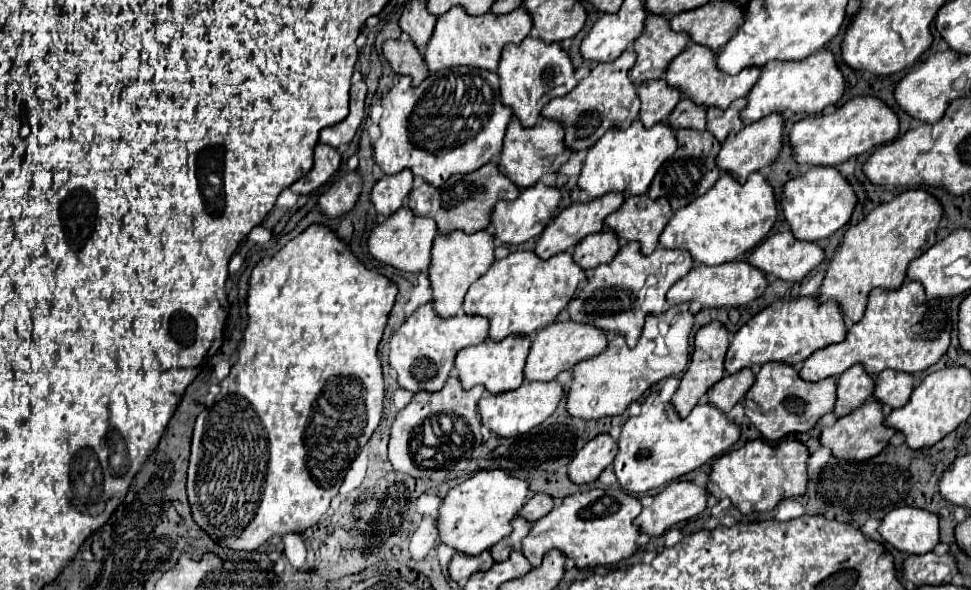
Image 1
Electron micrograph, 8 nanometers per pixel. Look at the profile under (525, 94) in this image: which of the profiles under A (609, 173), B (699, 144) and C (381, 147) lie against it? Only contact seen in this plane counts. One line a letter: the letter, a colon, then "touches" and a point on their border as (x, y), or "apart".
A: apart
B: apart
C: touches (500, 94)

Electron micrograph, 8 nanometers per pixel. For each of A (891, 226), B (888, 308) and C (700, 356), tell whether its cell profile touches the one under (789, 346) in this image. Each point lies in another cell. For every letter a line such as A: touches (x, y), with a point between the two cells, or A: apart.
A: touches (837, 303)
B: touches (827, 344)
C: touches (726, 353)

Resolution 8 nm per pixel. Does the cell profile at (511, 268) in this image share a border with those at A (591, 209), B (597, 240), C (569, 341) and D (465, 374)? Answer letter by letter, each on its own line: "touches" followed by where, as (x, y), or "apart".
A: touches (552, 255)
B: touches (577, 264)
C: touches (545, 326)
D: touches (509, 335)

